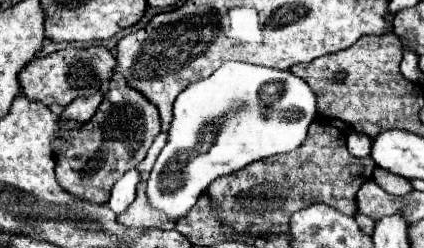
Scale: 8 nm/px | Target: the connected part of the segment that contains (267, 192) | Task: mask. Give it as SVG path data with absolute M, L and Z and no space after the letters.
M317 118L309 126L305 142L287 154L277 154L267 160L253 162L243 170L229 174L227 178L217 178L207 188L211 196L213 210L223 218L223 224L235 232L287 232L289 218L293 212L303 210L311 204L327 204L347 216L357 212L355 194L371 180L375 162L371 156L357 158L349 154L345 134L337 130L329 120Z

